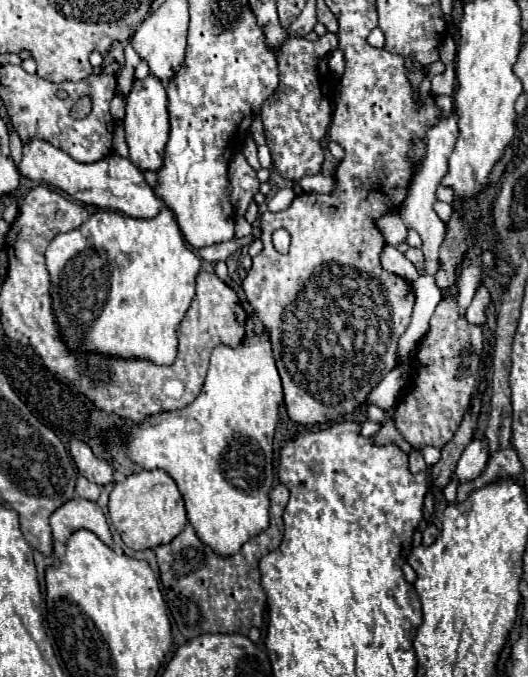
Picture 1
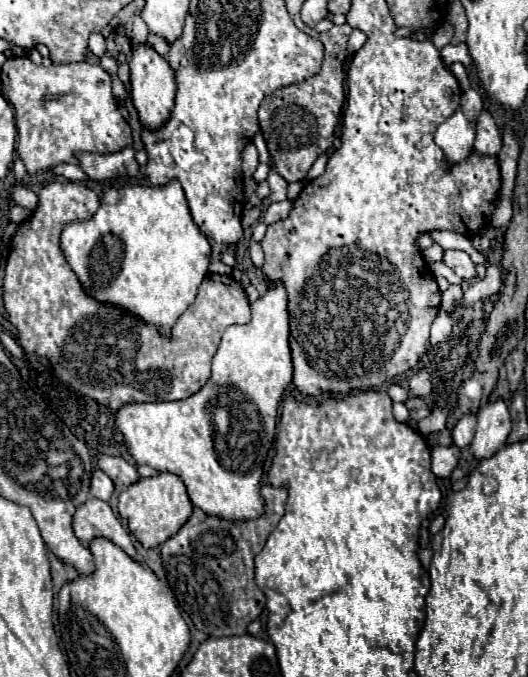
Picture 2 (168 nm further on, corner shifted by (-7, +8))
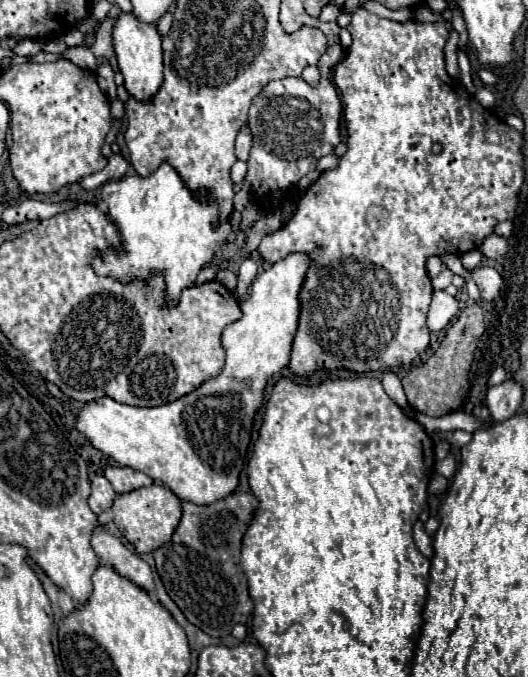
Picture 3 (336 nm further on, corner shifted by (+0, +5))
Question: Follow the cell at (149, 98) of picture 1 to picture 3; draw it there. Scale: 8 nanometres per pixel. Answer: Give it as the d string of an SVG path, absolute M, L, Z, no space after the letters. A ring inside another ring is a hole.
M119 13L113 23L113 47L119 69L125 77L125 89L139 101L149 101L163 81L163 51L157 25L145 25L133 13Z

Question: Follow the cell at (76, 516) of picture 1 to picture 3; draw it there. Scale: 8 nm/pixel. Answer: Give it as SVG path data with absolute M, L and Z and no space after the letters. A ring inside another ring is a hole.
M99 527L93 533L91 545L99 555L99 559L105 565L111 565L121 577L129 579L131 583L135 583L147 593L155 589L151 567L141 557L137 557L131 549L127 549L117 537L113 537L105 527Z

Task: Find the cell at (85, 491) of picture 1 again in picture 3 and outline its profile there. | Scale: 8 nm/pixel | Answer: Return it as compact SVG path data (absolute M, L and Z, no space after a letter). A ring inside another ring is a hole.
M95 475L91 481L91 497L89 497L89 507L101 515L105 511L111 509L113 499L117 497L117 493L113 491L111 483L103 477L103 475Z

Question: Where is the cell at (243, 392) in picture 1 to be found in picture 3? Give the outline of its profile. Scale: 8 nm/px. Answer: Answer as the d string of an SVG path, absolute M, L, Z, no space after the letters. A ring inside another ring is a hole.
M291 253L285 259L277 261L271 269L265 269L257 275L251 285L251 293L241 305L243 317L223 331L221 341L227 351L227 361L223 371L215 379L205 381L193 393L159 407L131 407L117 403L111 397L99 397L97 401L79 407L75 417L77 431L83 433L101 453L109 455L119 465L127 465L131 469L147 473L155 481L163 481L181 501L209 505L231 495L239 485L239 473L243 463L247 461L251 423L255 411L263 403L263 389L275 373L289 365L291 343L297 333L297 317L301 313L299 291L309 265L311 257L307 253Z

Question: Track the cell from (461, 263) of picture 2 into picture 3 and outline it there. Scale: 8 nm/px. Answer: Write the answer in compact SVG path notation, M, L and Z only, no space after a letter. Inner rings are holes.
M479 267L475 271L469 271L473 281L477 283L479 291L481 291L481 297L485 301L493 301L501 295L501 289L503 289L503 277L499 275L497 269L493 267Z

